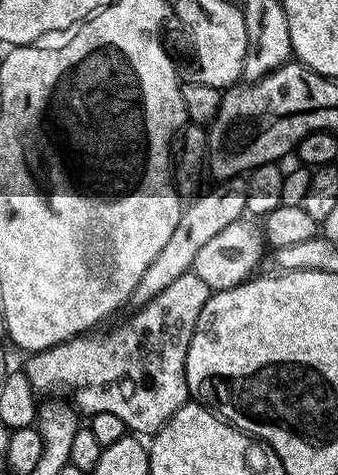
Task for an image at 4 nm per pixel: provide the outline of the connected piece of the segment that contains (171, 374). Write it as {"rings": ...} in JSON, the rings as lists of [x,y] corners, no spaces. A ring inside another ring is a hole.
{"rings":[[[192,270],[185,272],[168,290],[160,290],[154,298],[141,305],[123,324],[115,326],[111,332],[99,331],[97,334],[75,336],[55,348],[35,352],[24,365],[28,382],[32,382],[35,393],[54,394],[57,388],[67,388],[74,392],[72,403],[79,413],[87,417],[104,414],[116,414],[125,422],[127,429],[134,434],[153,434],[159,432],[170,421],[172,414],[180,410],[191,399],[186,377],[186,359],[200,310],[208,302],[212,289]]]}

